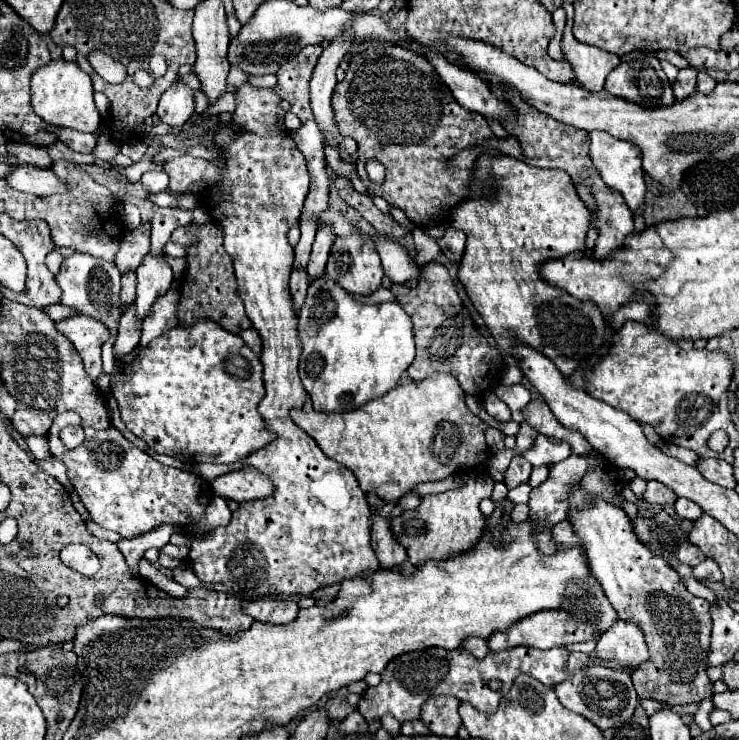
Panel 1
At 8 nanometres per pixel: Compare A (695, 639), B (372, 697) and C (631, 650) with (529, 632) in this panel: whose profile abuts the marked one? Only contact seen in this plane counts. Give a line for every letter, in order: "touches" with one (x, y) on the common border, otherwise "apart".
A: touches (605, 594)
B: touches (527, 646)
C: touches (606, 630)

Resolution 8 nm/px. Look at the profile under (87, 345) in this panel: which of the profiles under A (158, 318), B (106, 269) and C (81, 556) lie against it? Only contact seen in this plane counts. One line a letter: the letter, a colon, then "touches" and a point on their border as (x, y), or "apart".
A: apart
B: touches (98, 320)
C: apart

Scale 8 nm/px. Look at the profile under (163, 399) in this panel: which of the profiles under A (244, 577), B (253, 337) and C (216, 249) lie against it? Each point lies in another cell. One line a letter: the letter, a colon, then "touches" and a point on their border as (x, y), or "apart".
A: touches (260, 416)
B: touches (248, 345)
C: touches (214, 322)

